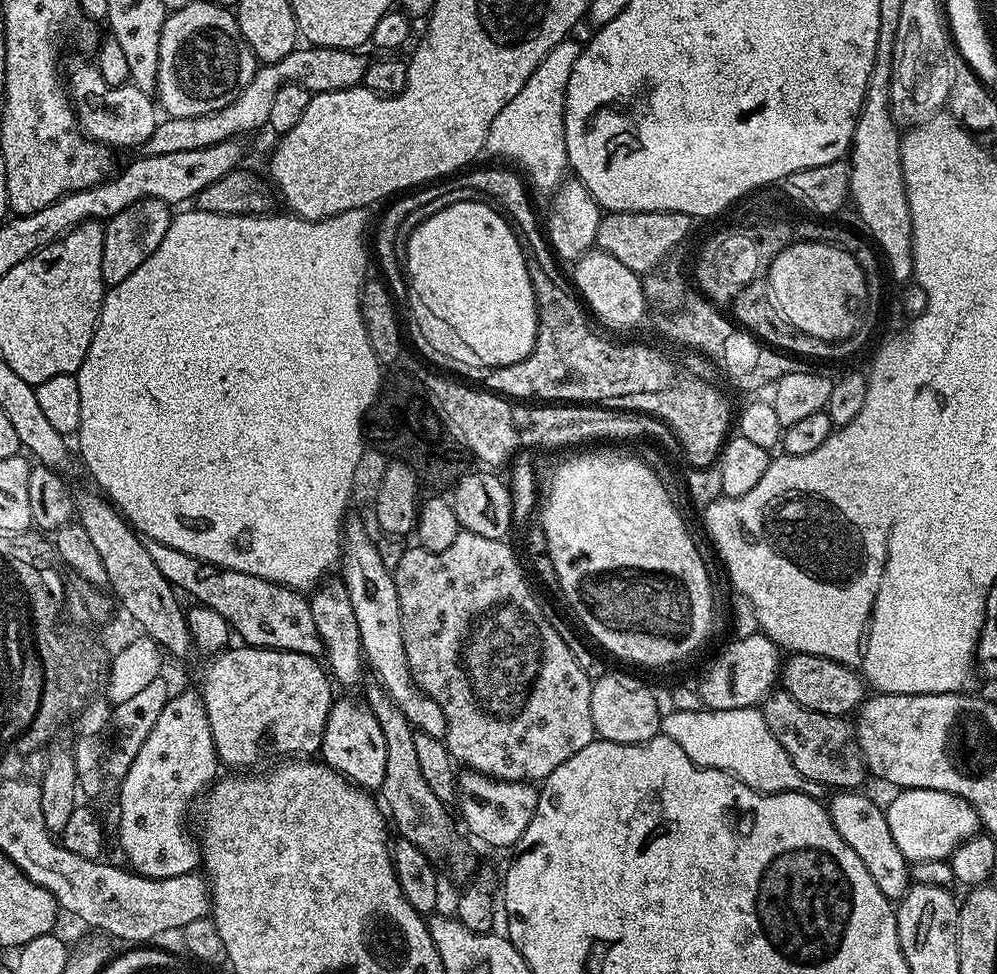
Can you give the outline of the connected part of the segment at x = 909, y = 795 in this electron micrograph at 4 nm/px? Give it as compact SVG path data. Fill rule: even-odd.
M906 788L897 791L895 795L896 797L886 804L884 817L890 826L894 843L909 862L930 858L947 860L959 844L981 831L980 819L970 802L954 794L946 794L946 790Z

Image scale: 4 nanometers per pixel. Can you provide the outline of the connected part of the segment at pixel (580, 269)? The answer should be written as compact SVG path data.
M593 250L575 261L573 268L576 269L572 274L570 272L571 283L574 285L579 299L585 300L583 303L593 317L596 315L602 323L609 324L616 332L624 332L627 328L642 323L643 320L645 322L646 301L641 277L637 273L631 272L626 266L622 266L622 262L618 262L618 258L599 250Z

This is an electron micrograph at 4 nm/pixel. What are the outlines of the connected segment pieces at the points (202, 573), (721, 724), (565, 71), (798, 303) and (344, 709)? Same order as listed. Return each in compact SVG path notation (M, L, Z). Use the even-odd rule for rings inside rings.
M144 540L144 545L162 578L166 578L177 593L193 596L197 605L218 610L218 614L226 618L229 629L235 635L237 632L247 647L273 648L315 657L323 653L324 643L314 626L309 597L303 591L275 584L254 574L215 568L210 562L202 562L202 558L193 558L182 550L174 550L174 546L165 546L163 542Z
M704 707L702 710L671 710L663 713L660 721L660 731L670 737L682 751L686 758L694 762L700 768L713 768L728 772L743 782L749 784L756 792L798 792L805 787L806 781L802 774L790 762L790 754L782 750L782 742L770 734L770 726L766 726L766 718L759 707L739 708L738 710L714 710Z
M569 38L558 42L542 62L538 70L526 78L526 86L502 106L498 118L490 122L490 134L484 147L487 155L505 156L513 160L515 167L526 177L527 183L540 192L555 193L569 171L564 133L564 91L570 82L574 62L578 62L581 45Z
M801 240L786 246L769 266L767 280L767 291L780 313L798 330L814 338L845 340L862 320L860 307L865 307L867 294L863 270L856 257L837 244Z
M337 699L327 716L320 756L336 772L368 792L379 791L386 776L386 746L375 715L352 700Z

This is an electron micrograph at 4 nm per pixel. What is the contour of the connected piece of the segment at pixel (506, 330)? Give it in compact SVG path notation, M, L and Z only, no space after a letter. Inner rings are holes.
M476 198L469 199L460 200L457 204L445 203L433 216L428 216L409 234L408 243L402 253L402 260L406 265L406 280L410 288L412 284L413 290L416 291L414 292L415 299L426 302L431 311L437 312L438 316L448 326L454 328L454 334L460 335L462 342L466 342L470 346L470 350L474 350L478 354L478 358L488 361L492 370L508 368L511 364L520 366L523 365L524 359L534 350L534 342L536 341L536 295L532 289L532 279L527 273L526 262L523 261L518 238L504 216L493 205L487 202L481 202Z

